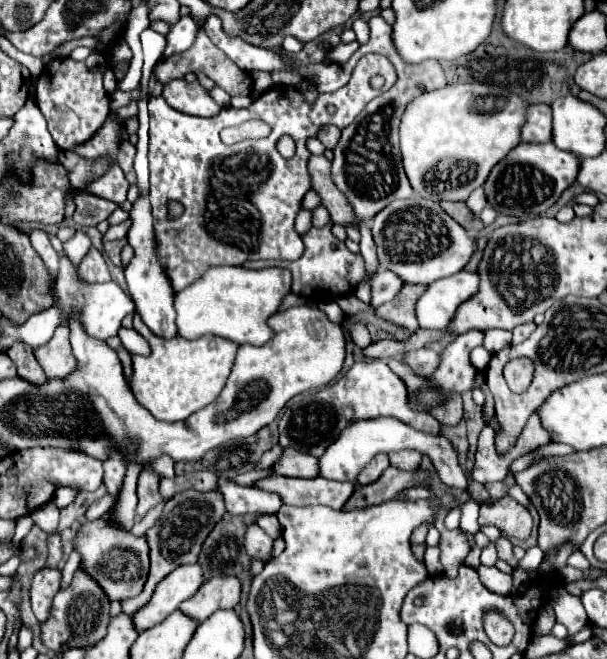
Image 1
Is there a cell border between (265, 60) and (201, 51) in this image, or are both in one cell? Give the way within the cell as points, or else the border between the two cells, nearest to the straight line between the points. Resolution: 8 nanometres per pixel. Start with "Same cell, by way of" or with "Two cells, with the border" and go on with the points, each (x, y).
Two cells, with the border (202, 32), (206, 33), (208, 38), (242, 70), (250, 72)

